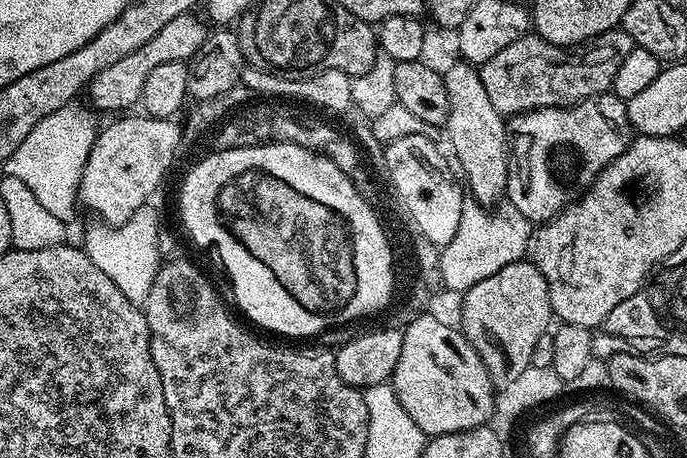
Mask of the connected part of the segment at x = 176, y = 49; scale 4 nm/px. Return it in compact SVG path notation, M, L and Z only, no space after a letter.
M196 14L174 18L166 26L162 26L162 30L158 30L158 34L154 34L154 38L146 42L146 46L138 46L134 54L126 54L126 58L114 62L114 66L106 66L106 70L99 72L86 89L86 96L92 99L91 107L101 108L104 112L116 112L112 114L120 114L131 109L128 108L131 104L139 105L142 82L146 82L146 74L150 74L154 66L162 66L162 62L175 60L186 62L198 50L198 46L202 46L206 27L204 28L205 21L201 20L196 17Z

